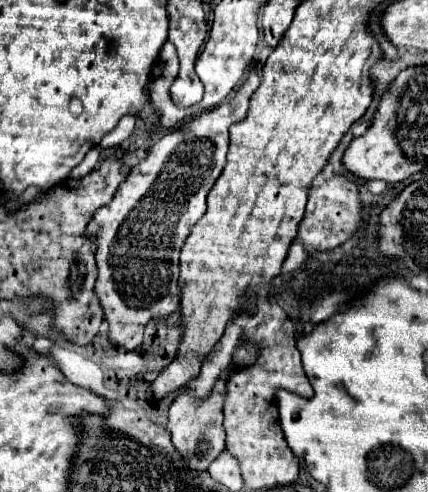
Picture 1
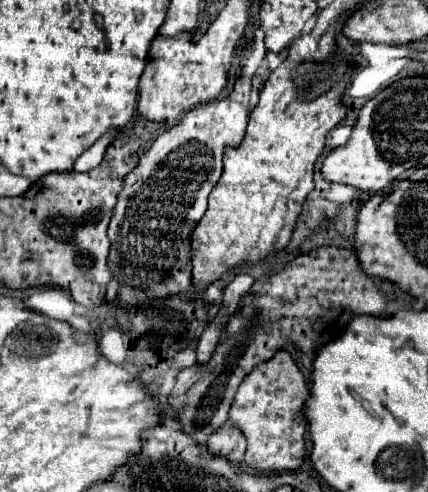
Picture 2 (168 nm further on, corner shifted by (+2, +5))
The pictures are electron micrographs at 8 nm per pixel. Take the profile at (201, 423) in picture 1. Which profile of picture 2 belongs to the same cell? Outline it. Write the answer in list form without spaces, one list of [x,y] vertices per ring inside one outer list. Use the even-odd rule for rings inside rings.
[[[336,247],[314,249],[290,261],[278,275],[256,281],[252,293],[240,301],[238,313],[230,317],[222,331],[210,363],[200,367],[200,371],[184,369],[178,373],[168,397],[168,405],[174,411],[172,419],[198,445],[206,445],[206,439],[226,423],[234,393],[252,367],[268,361],[284,347],[286,339],[314,355],[324,343],[336,339],[346,329],[348,321],[356,315],[356,285],[374,283],[360,267],[354,251]]]

